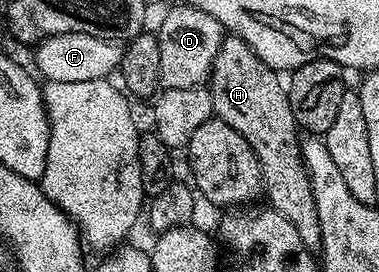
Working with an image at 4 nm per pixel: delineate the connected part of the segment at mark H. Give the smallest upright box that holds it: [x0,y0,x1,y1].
[209,34,322,253]

